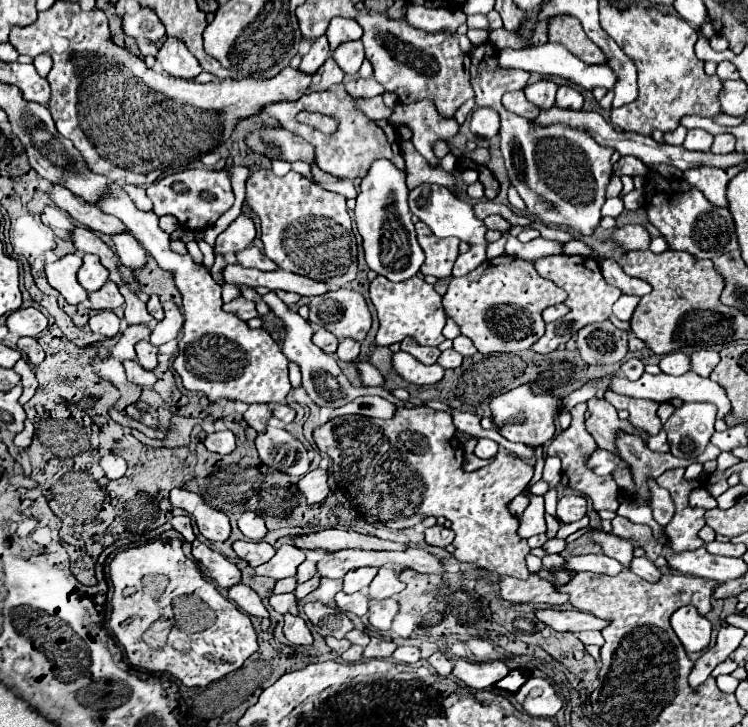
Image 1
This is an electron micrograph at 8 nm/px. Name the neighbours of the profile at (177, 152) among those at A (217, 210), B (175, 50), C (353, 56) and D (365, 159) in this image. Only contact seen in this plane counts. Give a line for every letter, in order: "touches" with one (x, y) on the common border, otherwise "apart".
A: touches (165, 175)
B: touches (176, 76)
C: touches (339, 66)
D: touches (301, 96)

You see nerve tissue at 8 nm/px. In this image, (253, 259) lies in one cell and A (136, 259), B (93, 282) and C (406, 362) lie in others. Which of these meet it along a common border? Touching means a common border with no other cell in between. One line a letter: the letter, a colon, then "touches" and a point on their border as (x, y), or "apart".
A: apart
B: apart
C: apart

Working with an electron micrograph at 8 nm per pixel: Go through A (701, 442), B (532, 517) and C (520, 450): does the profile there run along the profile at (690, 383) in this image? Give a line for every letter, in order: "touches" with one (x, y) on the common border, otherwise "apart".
A: touches (706, 401)
B: apart
C: apart

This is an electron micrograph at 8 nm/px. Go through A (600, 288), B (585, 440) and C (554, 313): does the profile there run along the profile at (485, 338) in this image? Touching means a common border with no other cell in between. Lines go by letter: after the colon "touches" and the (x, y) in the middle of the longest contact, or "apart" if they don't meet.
A: touches (550, 280)
B: apart
C: touches (549, 306)

